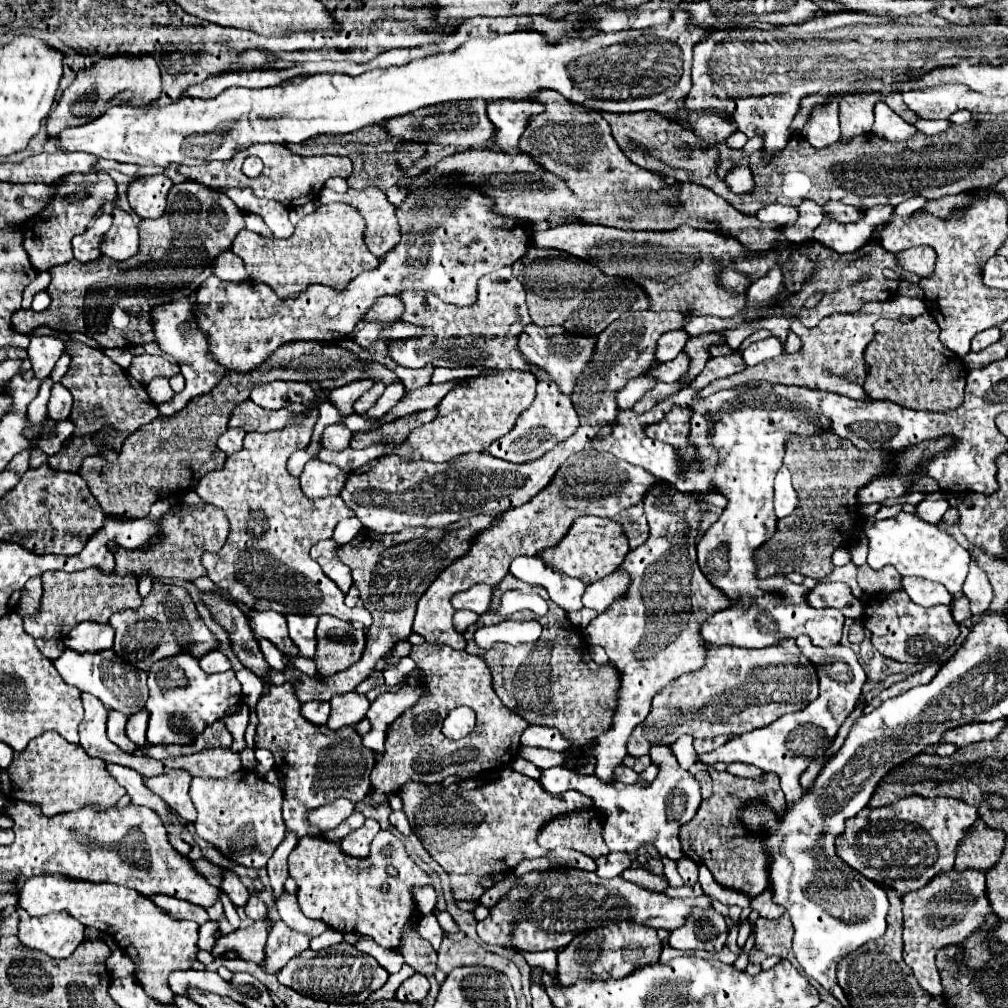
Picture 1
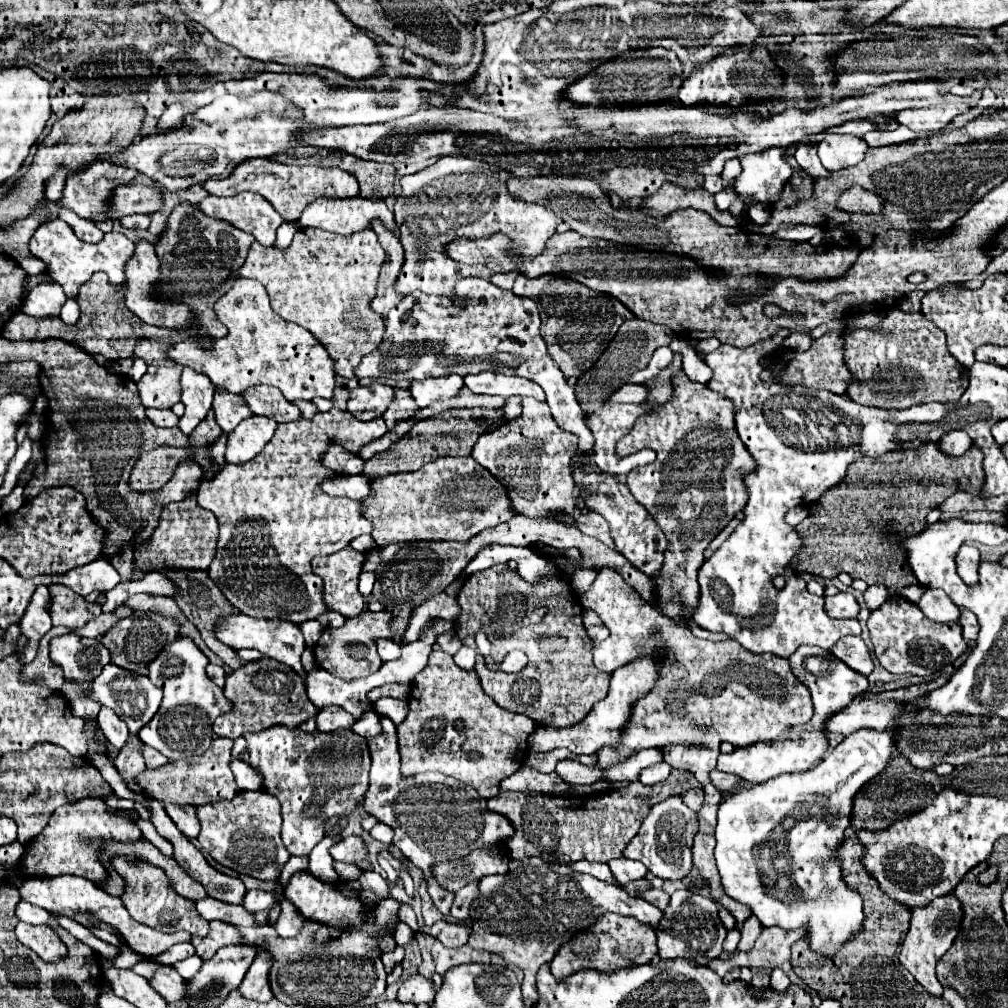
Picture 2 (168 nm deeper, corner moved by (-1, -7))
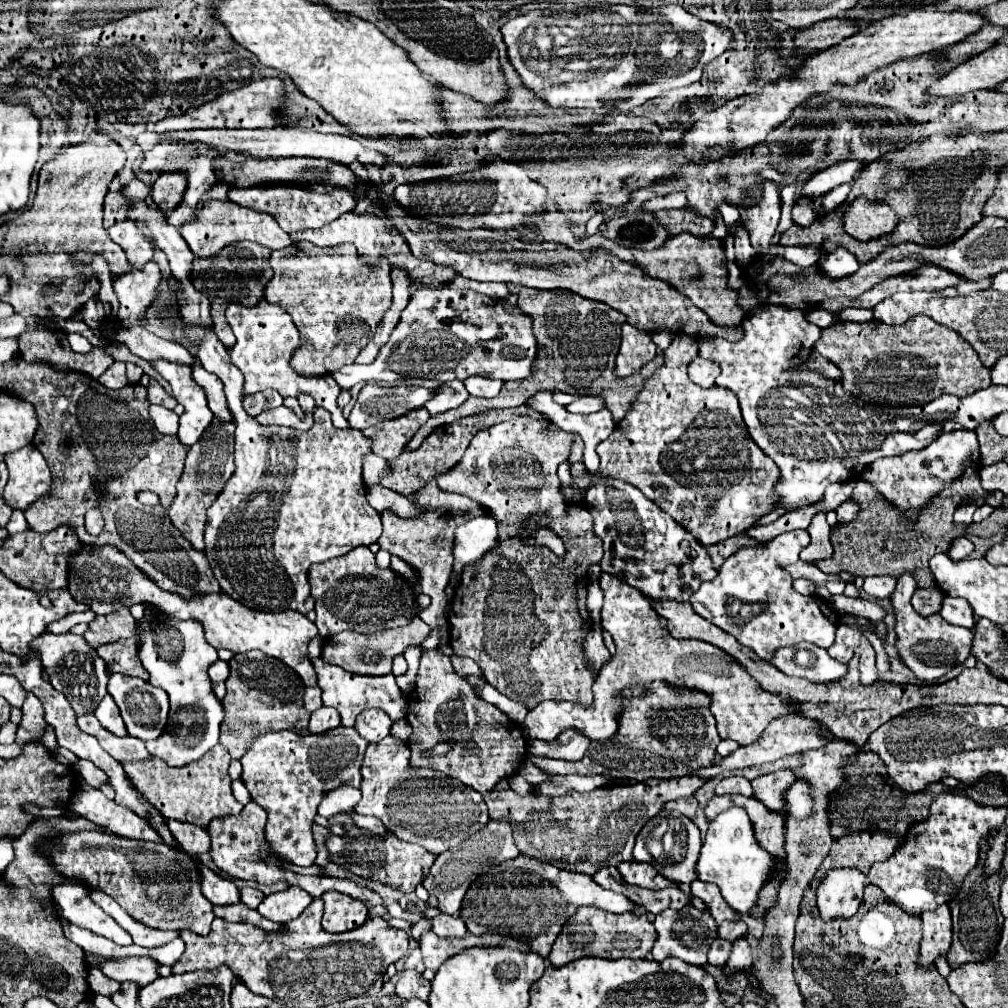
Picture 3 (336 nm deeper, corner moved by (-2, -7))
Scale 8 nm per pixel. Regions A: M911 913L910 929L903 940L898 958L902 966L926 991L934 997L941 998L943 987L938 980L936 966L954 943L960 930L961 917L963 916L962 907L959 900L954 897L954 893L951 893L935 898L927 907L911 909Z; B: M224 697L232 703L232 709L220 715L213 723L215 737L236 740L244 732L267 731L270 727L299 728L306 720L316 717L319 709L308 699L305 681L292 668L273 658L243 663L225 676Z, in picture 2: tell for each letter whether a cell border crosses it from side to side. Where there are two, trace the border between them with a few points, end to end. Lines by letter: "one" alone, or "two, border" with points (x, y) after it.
A: one
B: one

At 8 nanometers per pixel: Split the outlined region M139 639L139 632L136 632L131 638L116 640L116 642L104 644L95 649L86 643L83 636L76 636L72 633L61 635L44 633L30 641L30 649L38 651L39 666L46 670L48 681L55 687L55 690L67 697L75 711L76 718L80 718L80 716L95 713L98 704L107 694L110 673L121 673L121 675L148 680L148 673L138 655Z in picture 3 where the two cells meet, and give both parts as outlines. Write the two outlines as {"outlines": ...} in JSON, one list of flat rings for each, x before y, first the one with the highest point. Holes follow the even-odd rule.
{"outlines":[[[136,632,131,638,116,640,96,648,97,655,105,660,109,674,121,673,148,680,148,673,138,655,139,639,139,632]],[[72,633,41,634,35,640,30,641,30,649,38,651,39,666,46,670,48,681,55,687,55,690,67,697,76,718,94,714,98,704,107,694,109,675,105,660,97,655,97,650,90,647,83,636,76,636]]]}

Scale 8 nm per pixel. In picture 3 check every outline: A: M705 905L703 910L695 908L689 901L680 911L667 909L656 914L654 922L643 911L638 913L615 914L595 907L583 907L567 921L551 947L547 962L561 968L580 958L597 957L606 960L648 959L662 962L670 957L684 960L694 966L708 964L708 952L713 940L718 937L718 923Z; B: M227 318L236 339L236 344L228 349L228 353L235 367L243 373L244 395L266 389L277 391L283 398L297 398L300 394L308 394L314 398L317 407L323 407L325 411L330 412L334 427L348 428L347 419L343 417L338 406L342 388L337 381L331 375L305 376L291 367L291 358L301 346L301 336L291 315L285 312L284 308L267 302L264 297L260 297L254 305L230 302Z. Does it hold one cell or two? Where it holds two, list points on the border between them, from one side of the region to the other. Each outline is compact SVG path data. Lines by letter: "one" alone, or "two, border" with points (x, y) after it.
A: two, border (653, 922), (657, 937), (650, 949), (650, 957)
B: one

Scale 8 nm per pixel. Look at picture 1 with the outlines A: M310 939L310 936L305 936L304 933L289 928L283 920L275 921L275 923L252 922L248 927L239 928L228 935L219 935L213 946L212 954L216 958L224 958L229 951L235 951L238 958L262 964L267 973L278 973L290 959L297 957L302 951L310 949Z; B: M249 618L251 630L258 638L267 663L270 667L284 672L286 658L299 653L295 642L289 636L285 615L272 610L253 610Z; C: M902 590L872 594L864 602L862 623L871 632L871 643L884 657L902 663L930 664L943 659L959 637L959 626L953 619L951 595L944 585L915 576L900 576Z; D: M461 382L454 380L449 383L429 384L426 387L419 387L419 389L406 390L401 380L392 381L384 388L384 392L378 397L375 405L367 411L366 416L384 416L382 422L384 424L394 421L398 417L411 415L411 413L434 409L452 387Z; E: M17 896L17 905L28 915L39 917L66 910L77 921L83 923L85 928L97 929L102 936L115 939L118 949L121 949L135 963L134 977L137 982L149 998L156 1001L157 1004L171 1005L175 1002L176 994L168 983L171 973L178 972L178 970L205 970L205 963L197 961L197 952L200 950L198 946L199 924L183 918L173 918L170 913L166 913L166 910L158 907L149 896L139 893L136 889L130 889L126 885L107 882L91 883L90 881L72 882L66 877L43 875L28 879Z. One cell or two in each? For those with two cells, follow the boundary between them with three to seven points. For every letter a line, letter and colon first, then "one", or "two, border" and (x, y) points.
A: two, border (271, 923), (264, 945), (265, 959), (262, 963)
B: two, border (257, 637), (260, 636), (269, 640), (286, 657)
C: two, border (902, 589), (920, 606), (927, 607), (938, 603), (950, 606)
D: two, border (406, 390), (398, 403), (384, 416)
E: one

